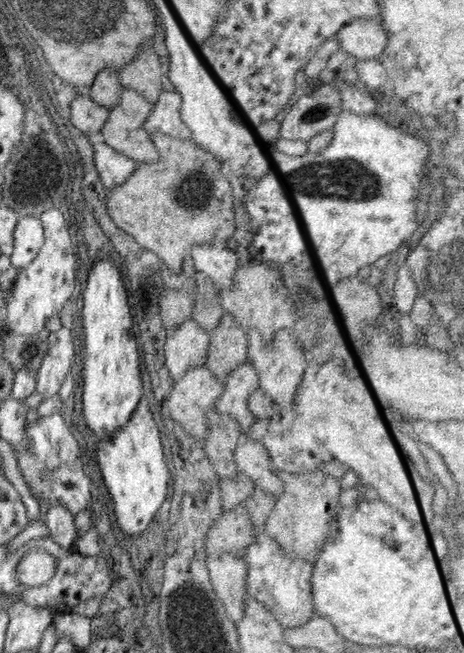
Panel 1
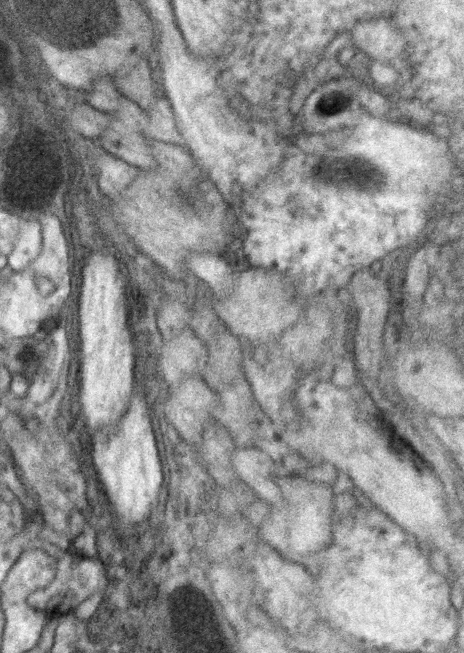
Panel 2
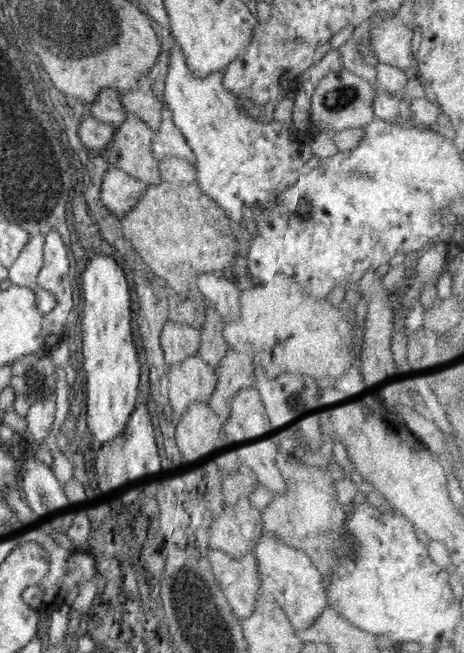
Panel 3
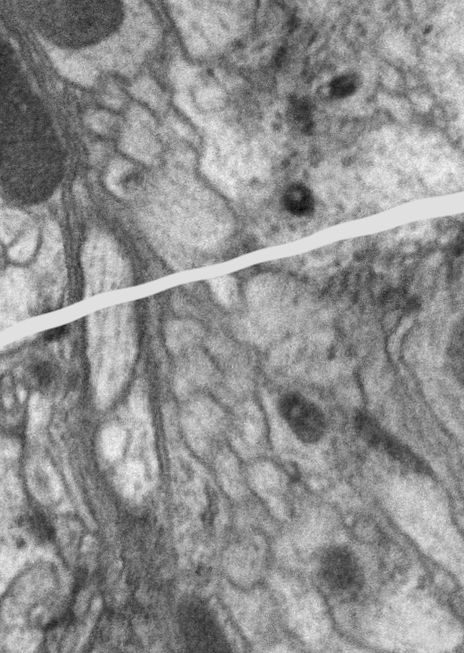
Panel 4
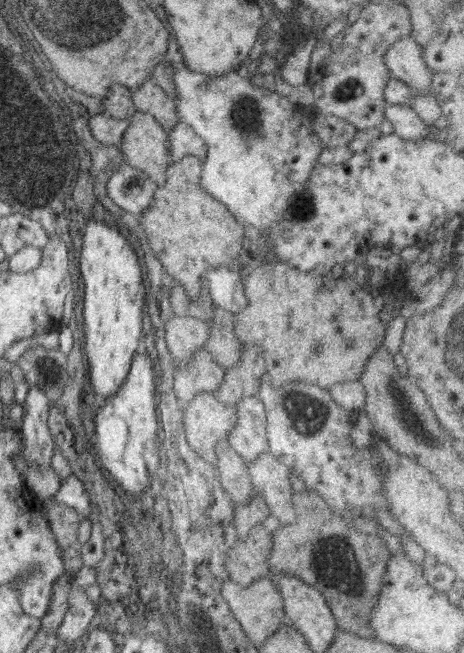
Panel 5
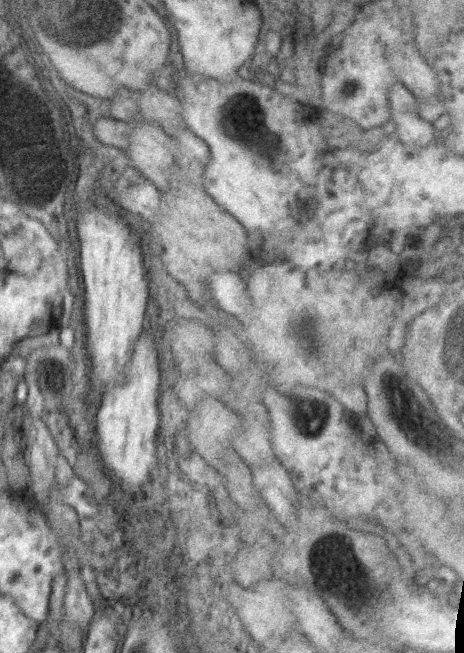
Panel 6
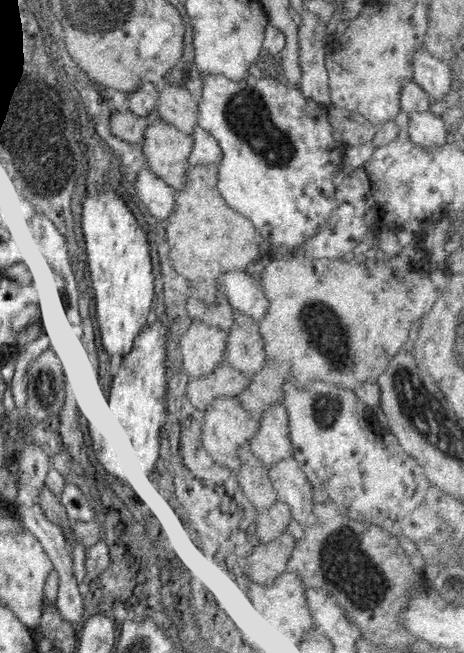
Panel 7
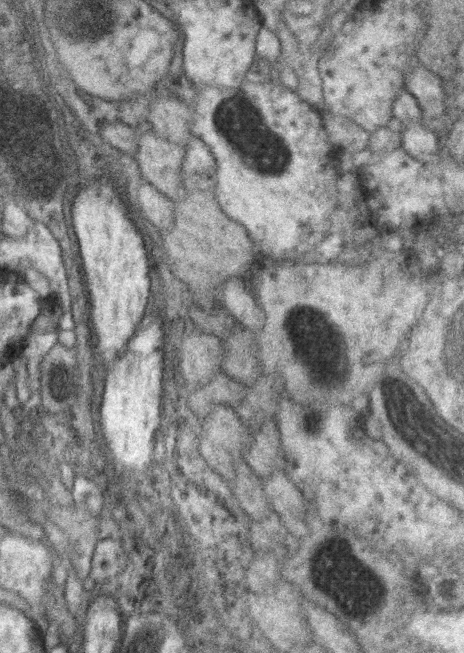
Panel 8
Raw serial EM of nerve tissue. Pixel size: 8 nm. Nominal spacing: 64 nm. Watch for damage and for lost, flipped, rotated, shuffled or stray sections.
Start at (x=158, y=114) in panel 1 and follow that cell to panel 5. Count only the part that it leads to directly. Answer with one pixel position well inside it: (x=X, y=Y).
(x=184, y=142)

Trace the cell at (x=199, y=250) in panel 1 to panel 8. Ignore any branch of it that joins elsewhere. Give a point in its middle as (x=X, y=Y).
(x=248, y=311)

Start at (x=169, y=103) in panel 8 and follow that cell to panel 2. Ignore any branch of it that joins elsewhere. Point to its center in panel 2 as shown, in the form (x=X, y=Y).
(x=137, y=85)

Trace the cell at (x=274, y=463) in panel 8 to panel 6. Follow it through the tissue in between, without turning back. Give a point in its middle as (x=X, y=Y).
(x=254, y=446)

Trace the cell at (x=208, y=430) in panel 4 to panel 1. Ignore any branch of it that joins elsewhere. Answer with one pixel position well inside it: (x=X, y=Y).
(x=194, y=395)

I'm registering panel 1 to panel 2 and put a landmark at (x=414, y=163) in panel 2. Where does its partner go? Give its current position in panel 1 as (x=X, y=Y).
(x=405, y=167)

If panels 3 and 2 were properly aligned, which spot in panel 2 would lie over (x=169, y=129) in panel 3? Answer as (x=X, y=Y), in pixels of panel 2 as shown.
(x=169, y=117)

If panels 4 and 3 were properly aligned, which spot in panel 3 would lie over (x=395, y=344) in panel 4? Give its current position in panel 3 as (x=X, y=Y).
(x=400, y=345)

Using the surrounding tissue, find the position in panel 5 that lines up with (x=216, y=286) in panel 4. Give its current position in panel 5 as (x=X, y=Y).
(x=215, y=281)

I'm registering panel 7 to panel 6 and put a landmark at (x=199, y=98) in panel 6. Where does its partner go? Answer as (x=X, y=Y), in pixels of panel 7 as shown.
(x=209, y=92)

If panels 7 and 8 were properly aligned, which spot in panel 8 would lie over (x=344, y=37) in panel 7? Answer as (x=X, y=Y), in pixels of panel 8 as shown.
(x=338, y=41)

